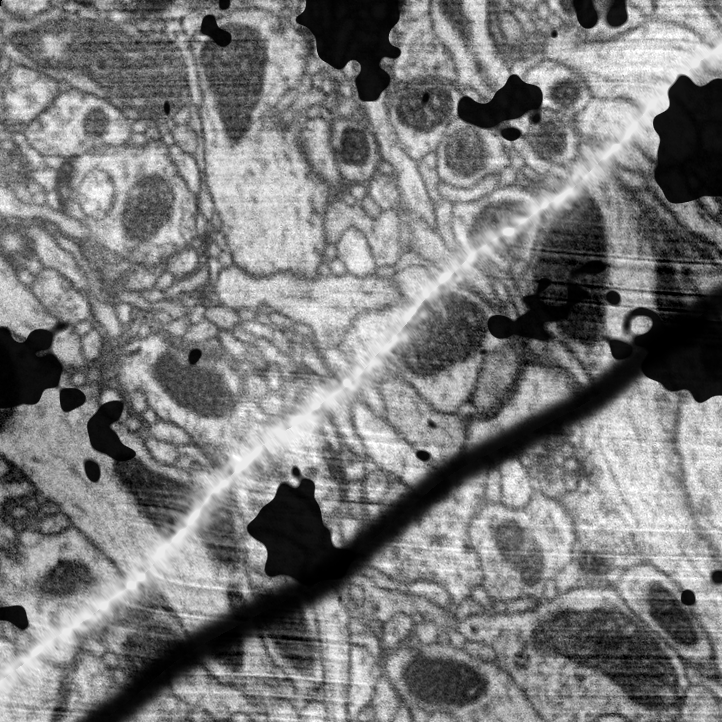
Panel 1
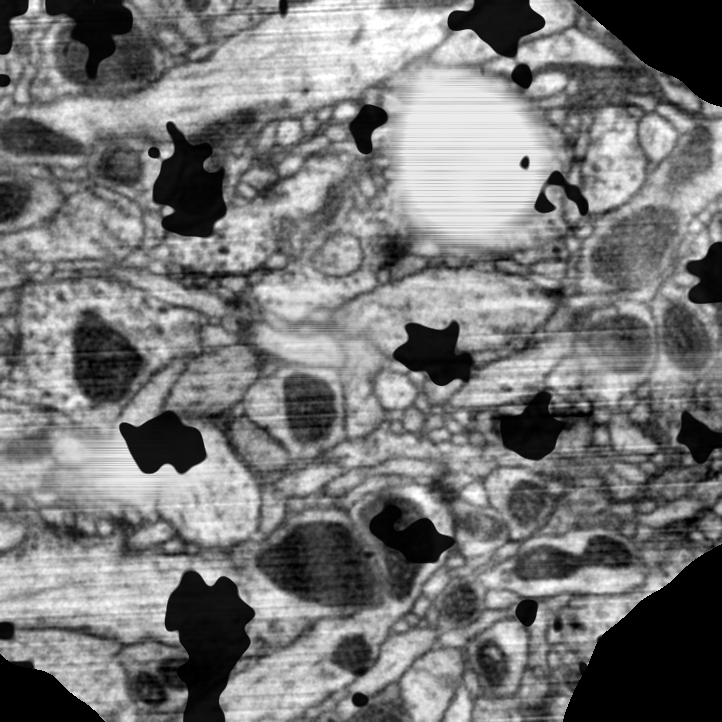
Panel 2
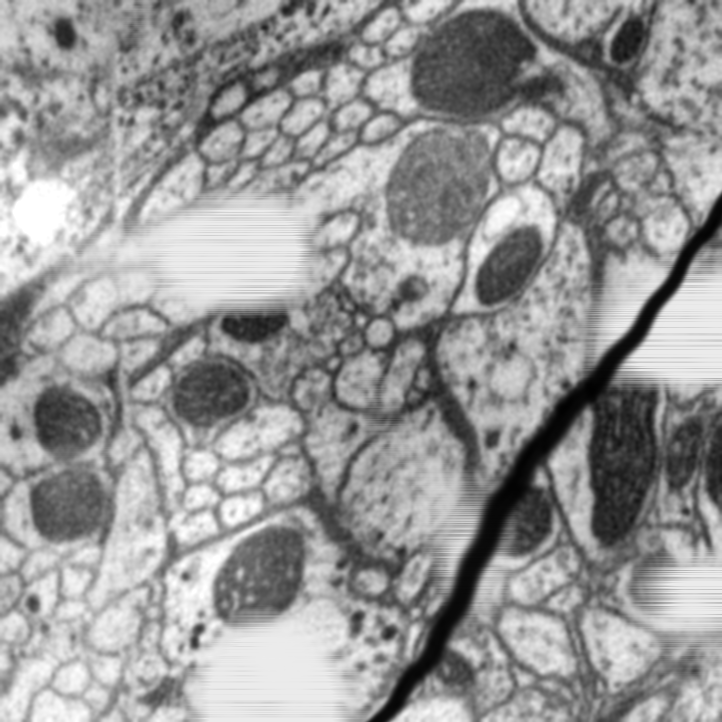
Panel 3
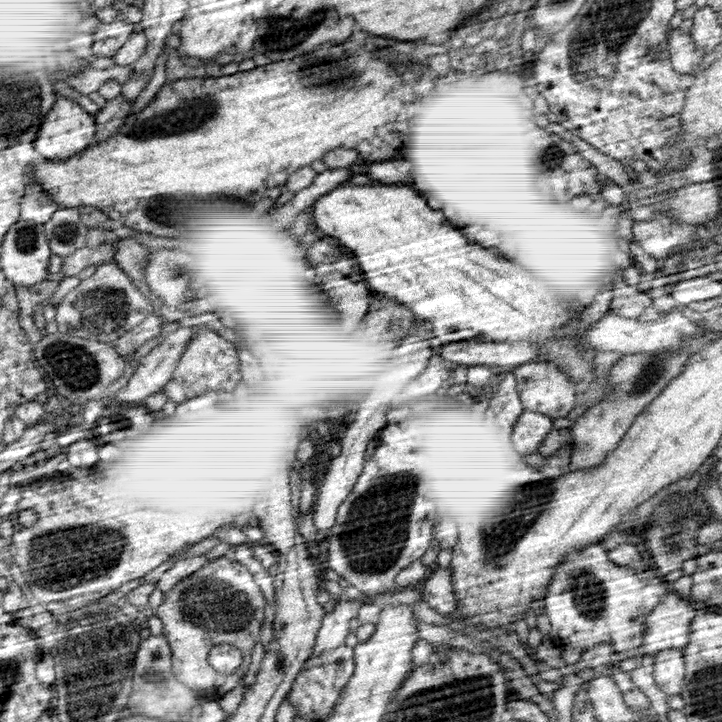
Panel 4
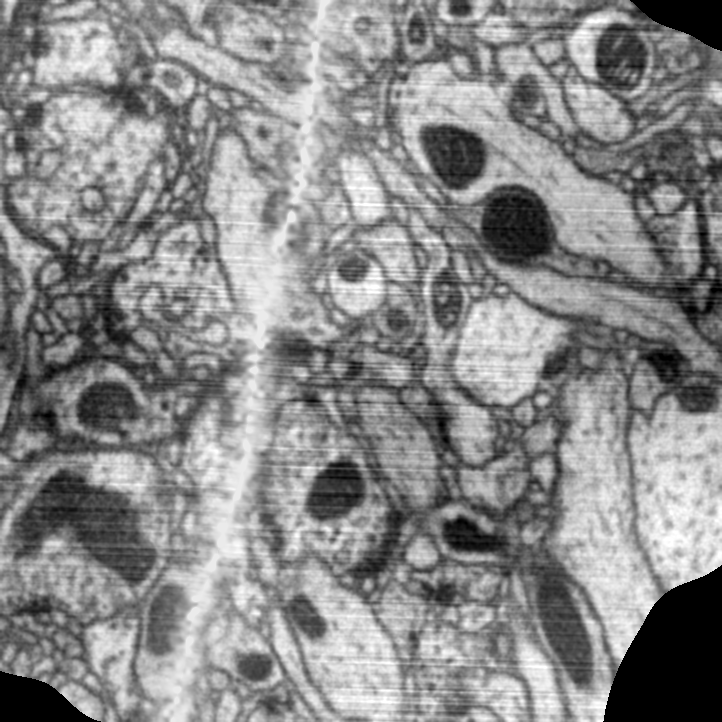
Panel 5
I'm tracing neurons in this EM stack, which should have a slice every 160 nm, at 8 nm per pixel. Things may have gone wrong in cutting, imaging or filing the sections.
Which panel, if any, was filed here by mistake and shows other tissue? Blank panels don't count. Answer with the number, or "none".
3

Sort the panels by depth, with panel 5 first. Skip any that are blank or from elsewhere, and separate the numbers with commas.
5, 2, 1, 4

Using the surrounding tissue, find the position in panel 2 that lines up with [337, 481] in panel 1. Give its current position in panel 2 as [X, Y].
[206, 273]

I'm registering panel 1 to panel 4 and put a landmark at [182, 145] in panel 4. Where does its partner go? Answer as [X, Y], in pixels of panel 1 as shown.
[644, 268]

